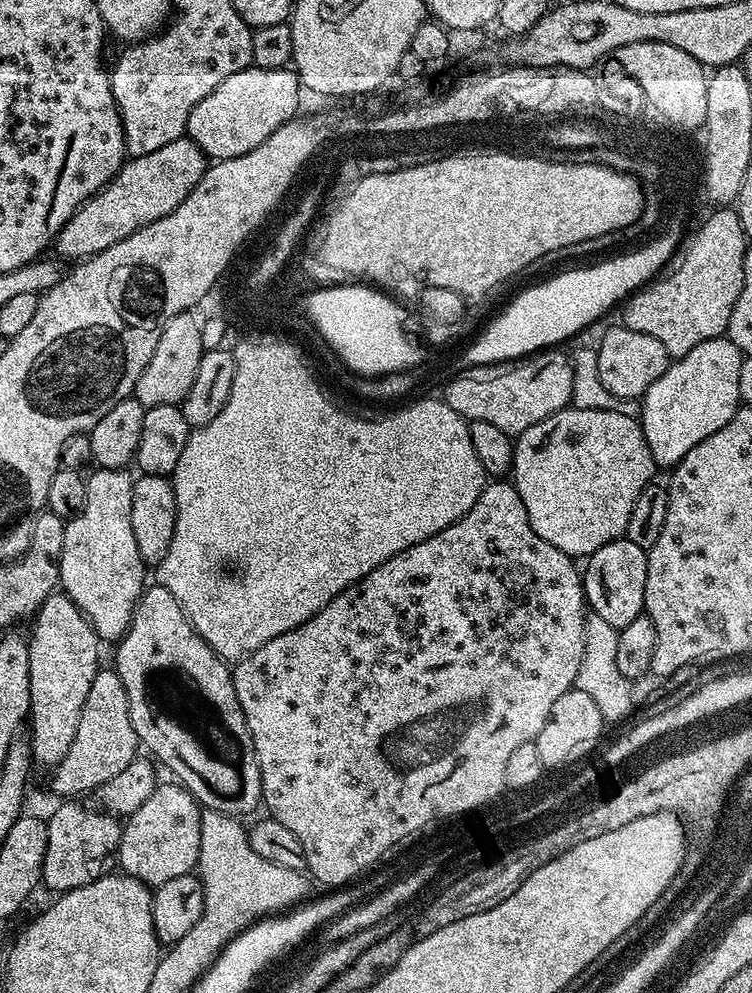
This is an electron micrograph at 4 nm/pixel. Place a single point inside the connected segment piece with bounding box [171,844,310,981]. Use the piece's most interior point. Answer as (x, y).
(239, 888)

